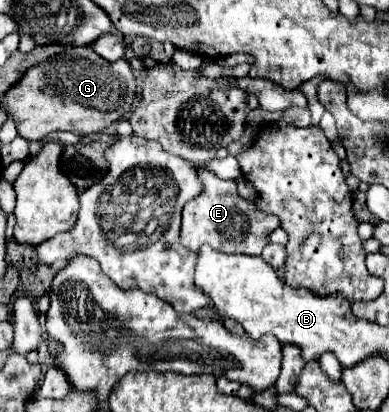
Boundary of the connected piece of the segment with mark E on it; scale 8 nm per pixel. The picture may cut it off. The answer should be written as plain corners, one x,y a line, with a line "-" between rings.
215,178
213,184
205,186
201,196
197,196
195,200
185,204
185,208
183,208
183,226
181,226
181,244
187,246
193,252
199,252
199,248
203,244
209,244
219,252
241,252
241,254
259,256
261,250
269,244
269,234
275,228
279,228
279,218
277,216
265,214
265,212
257,210
251,202
243,200
235,190
235,182
223,182
223,180

